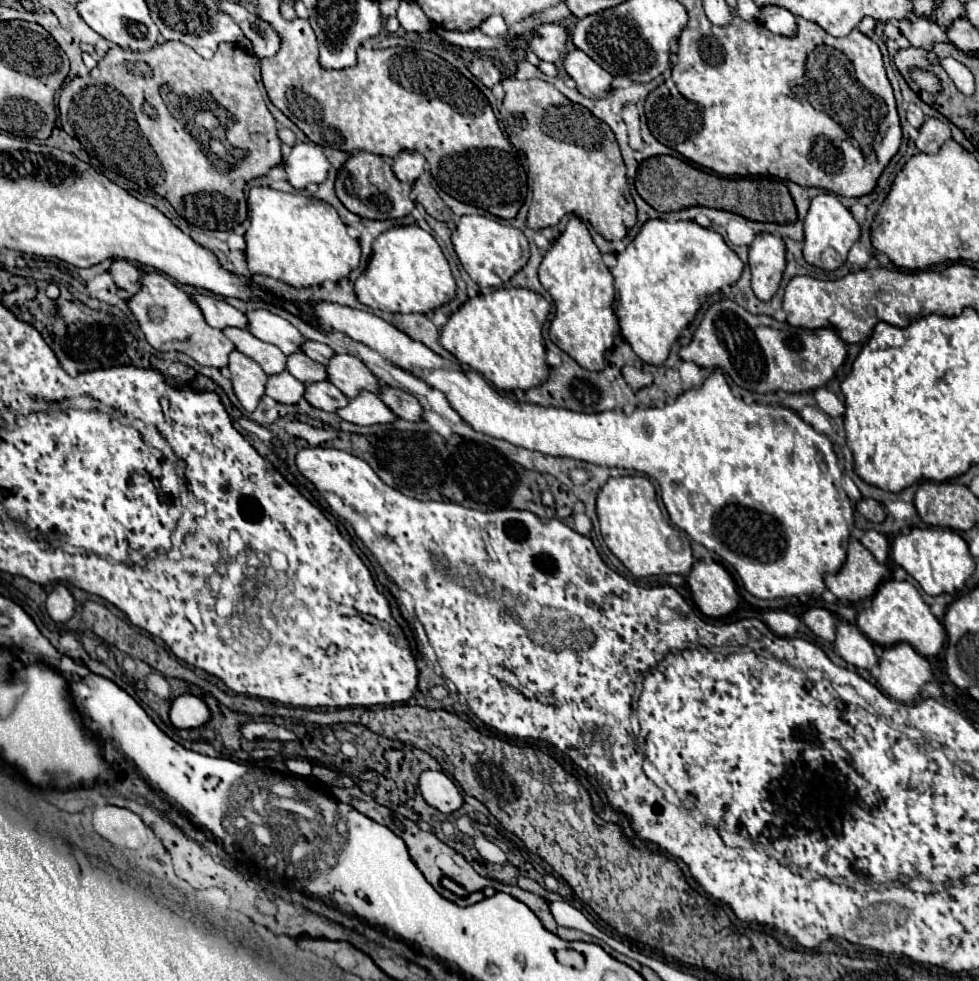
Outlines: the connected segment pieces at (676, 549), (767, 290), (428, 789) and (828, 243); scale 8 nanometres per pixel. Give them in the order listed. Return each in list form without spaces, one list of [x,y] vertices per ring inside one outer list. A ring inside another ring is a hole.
[[[645,475],[611,477],[597,495],[597,517],[605,545],[635,575],[689,575],[693,555],[687,535],[663,517],[653,483]]]
[[[759,233],[749,247],[751,287],[761,301],[771,301],[785,271],[785,241],[771,233]]]
[[[423,771],[419,777],[423,799],[441,813],[455,813],[463,805],[463,795],[443,771]]]
[[[821,193],[811,201],[809,213],[805,217],[805,241],[803,241],[803,257],[807,263],[821,269],[839,269],[847,261],[847,253],[861,237],[859,223],[851,215],[851,211],[831,193]]]

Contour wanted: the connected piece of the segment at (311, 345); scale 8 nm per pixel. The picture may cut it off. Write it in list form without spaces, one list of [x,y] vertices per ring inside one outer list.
[[[307,341],[305,345],[303,345],[303,351],[305,351],[305,355],[307,357],[311,357],[313,361],[317,361],[317,363],[329,363],[329,359],[333,357],[333,355],[337,355],[329,345],[323,345],[323,343],[317,343],[317,341]]]

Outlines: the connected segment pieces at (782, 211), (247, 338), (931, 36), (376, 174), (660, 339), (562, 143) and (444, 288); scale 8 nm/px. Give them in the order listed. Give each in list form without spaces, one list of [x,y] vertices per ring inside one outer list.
[[[671,155],[651,157],[641,163],[635,177],[637,193],[659,213],[679,211],[693,205],[703,205],[711,209],[723,209],[737,213],[751,221],[771,221],[771,223],[795,223],[797,207],[789,189],[779,179],[725,179],[719,175],[705,173],[691,167],[689,161]]]
[[[227,327],[227,329],[223,329],[223,333],[235,343],[237,351],[255,359],[267,375],[277,375],[277,373],[285,371],[285,353],[279,347],[273,347],[273,345],[257,339],[255,335],[251,335],[245,329]]]
[[[911,17],[907,21],[899,21],[899,31],[913,47],[921,47],[927,51],[931,51],[933,45],[939,41],[950,43],[947,31],[927,17]]]
[[[353,151],[345,165],[339,169],[335,179],[335,191],[341,203],[355,215],[365,219],[399,219],[413,211],[415,203],[409,197],[409,191],[393,175],[393,169],[381,155],[369,151]]]
[[[649,219],[641,227],[639,235],[627,245],[627,249],[617,255],[617,265],[611,269],[617,289],[615,313],[619,315],[621,335],[645,363],[663,365],[671,345],[677,341],[679,333],[693,321],[705,299],[715,291],[737,283],[743,267],[745,265],[739,255],[723,241],[717,231],[701,227],[695,221]]]
[[[505,79],[503,89],[505,99],[499,111],[503,127],[509,135],[509,141],[517,149],[525,151],[529,167],[527,181],[532,199],[527,213],[527,227],[545,229],[557,225],[561,217],[573,213],[579,219],[589,221],[593,229],[607,241],[621,241],[625,233],[637,223],[637,209],[625,177],[625,163],[621,159],[621,151],[611,127],[605,125],[603,129],[603,121],[597,119],[587,107],[569,101],[547,81]]]
[[[397,225],[383,231],[373,241],[373,257],[367,271],[355,281],[355,293],[363,305],[391,313],[429,313],[453,301],[455,289],[451,267],[439,243],[419,225]]]

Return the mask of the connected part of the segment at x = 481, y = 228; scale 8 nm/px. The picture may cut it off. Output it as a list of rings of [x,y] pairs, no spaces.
[[[465,215],[453,231],[453,247],[463,269],[479,287],[505,287],[529,261],[529,243],[521,229],[503,225],[491,215]]]

